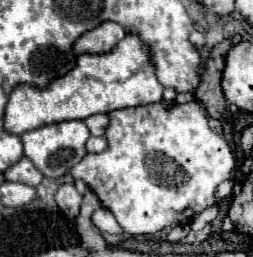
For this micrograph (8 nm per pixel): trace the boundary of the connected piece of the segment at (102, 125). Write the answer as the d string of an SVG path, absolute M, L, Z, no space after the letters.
M107 113L91 115L91 117L85 119L85 123L87 123L87 127L89 127L89 131L91 131L93 135L103 135L105 129L107 129L107 125L109 125L109 115L107 115Z

